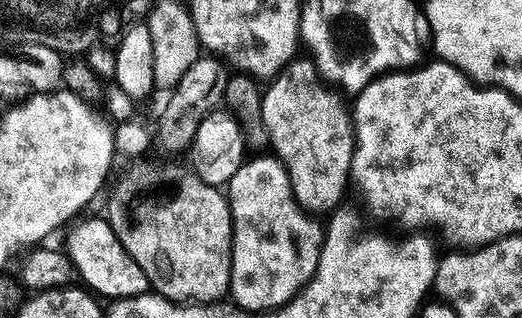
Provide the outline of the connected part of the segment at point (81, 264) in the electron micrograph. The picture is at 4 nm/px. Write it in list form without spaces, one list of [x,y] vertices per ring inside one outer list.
[[[102,218],[81,220],[79,219],[69,229],[71,232],[67,234],[66,245],[64,245],[64,251],[74,266],[77,279],[91,293],[97,294],[99,297],[106,296],[105,298],[110,300],[120,300],[147,291],[148,285],[144,270],[140,270],[140,266],[136,266],[134,259],[124,250],[120,238],[116,238],[112,226]]]

